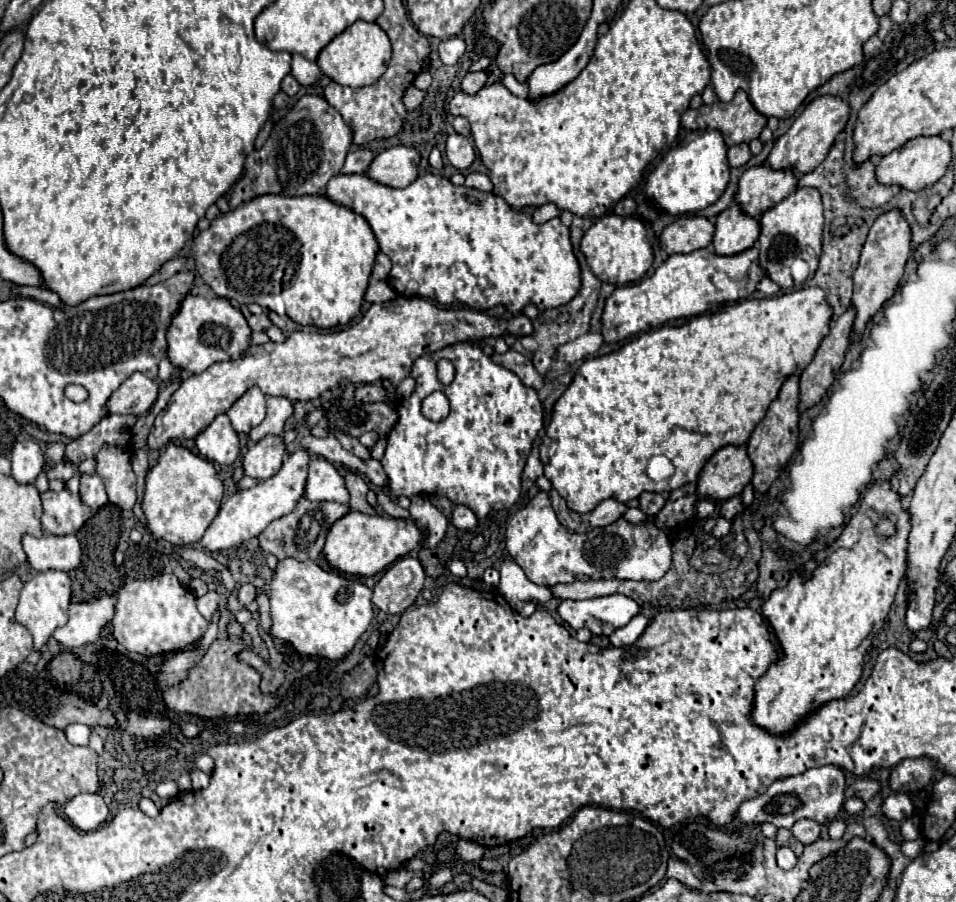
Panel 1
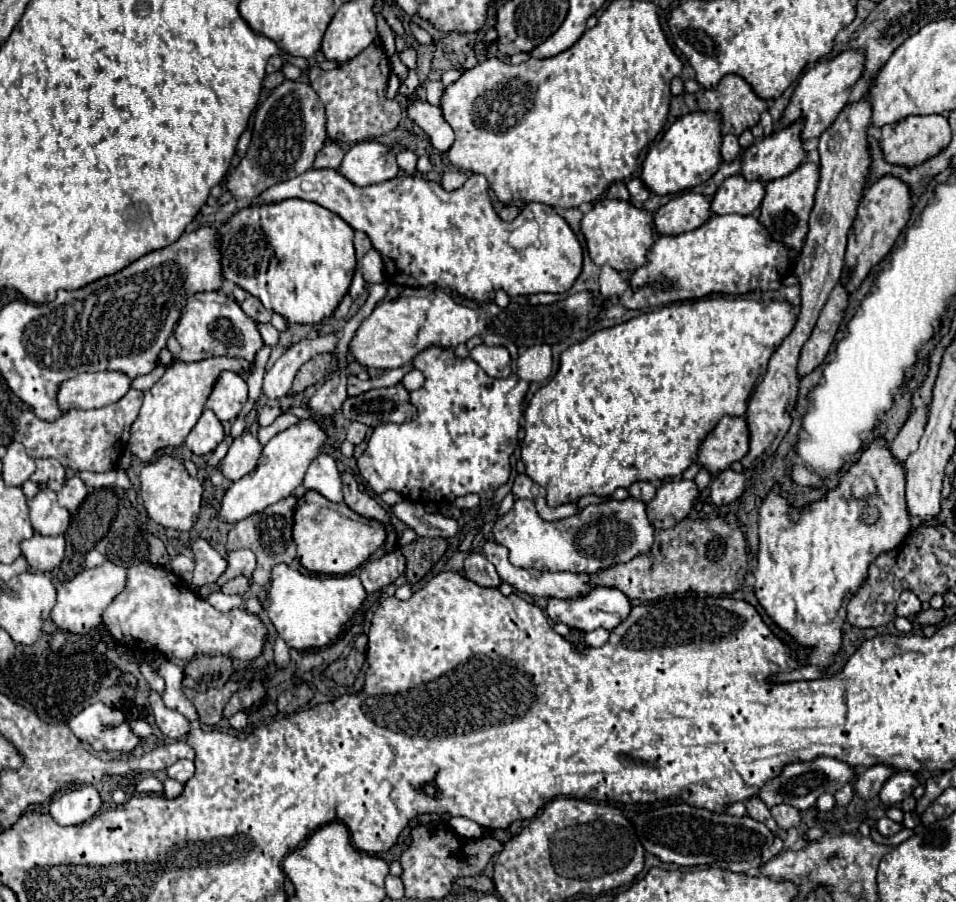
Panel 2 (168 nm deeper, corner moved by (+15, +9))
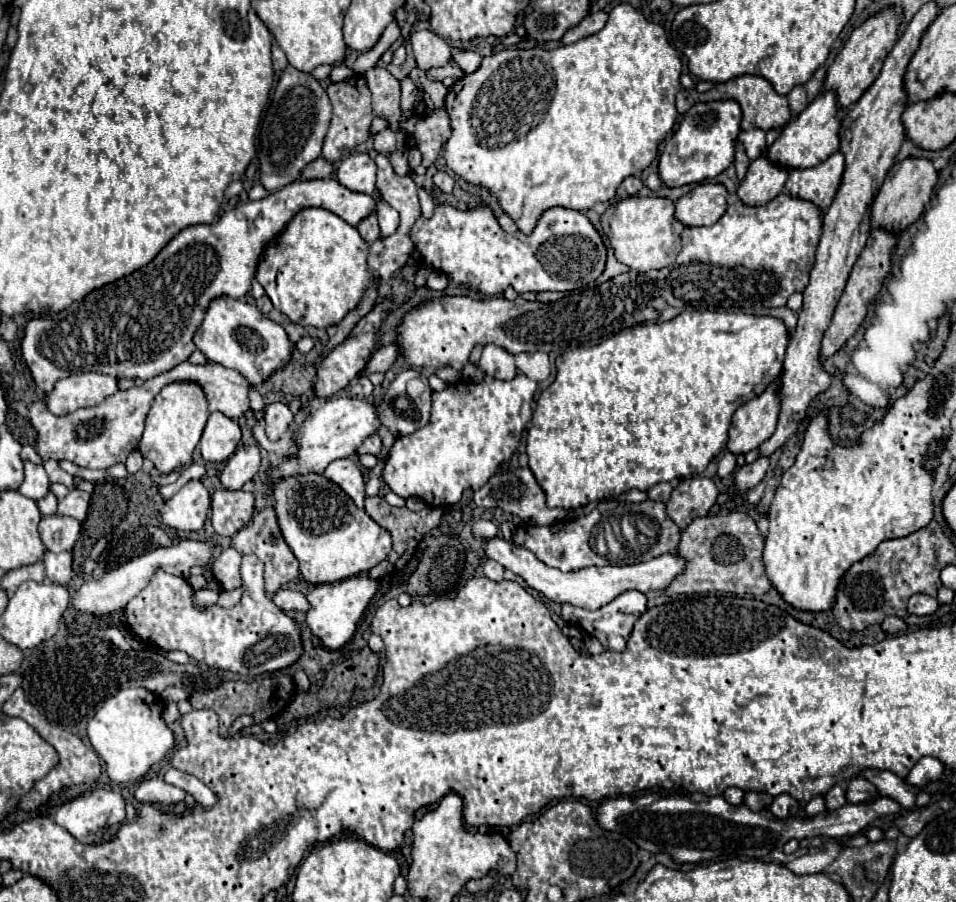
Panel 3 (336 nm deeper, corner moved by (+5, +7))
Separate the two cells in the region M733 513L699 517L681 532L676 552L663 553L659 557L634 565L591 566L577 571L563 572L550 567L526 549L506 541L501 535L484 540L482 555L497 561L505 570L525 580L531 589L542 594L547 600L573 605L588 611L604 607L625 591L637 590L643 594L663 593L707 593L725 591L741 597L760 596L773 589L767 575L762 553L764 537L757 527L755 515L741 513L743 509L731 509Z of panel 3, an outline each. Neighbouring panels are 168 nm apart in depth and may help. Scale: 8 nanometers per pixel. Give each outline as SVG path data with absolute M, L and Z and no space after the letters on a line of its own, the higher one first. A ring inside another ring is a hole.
M731 509L733 513L699 517L681 532L679 546L676 549L687 560L681 575L675 577L664 591L666 596L675 593L707 593L707 591L725 591L741 597L760 596L773 589L767 575L762 553L764 537L757 527L755 515L741 513L743 509Z
M501 535L484 540L482 555L497 561L514 575L522 577L531 589L542 594L547 600L588 609L588 611L596 611L604 607L625 591L637 590L646 595L664 593L673 579L683 573L687 563L678 552L671 551L634 565L591 566L577 571L563 572L546 565L529 549L515 545L512 541L506 541Z

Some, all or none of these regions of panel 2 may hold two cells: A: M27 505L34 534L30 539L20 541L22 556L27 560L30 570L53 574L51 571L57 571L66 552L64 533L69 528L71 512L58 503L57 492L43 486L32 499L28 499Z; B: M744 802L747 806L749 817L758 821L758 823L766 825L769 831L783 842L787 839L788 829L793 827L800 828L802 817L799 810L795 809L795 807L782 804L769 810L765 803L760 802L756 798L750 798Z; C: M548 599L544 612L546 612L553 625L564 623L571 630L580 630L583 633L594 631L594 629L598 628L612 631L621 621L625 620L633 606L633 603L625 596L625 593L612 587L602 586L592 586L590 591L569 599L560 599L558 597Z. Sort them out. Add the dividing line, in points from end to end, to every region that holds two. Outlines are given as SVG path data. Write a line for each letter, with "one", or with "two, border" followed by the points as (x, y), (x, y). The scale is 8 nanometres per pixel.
A: two, border (34, 532), (46, 535), (63, 534)
B: two, border (770, 810), (769, 813), (772, 819), (786, 832)
C: one

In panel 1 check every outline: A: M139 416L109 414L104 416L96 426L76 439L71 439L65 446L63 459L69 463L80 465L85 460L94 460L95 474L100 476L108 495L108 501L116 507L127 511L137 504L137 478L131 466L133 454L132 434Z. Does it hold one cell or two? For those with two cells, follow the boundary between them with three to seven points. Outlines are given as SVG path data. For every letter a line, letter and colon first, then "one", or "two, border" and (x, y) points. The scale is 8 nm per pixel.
A: one

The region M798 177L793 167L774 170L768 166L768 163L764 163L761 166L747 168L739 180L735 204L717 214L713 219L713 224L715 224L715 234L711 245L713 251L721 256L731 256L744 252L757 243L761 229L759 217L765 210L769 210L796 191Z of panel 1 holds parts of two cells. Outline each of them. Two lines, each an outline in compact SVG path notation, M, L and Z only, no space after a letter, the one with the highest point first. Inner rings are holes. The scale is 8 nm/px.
M764 163L747 168L739 180L735 203L749 216L760 217L796 191L798 177L793 167L774 170Z
M737 203L717 214L713 224L715 234L711 248L721 256L744 252L760 237L759 217L749 216Z

